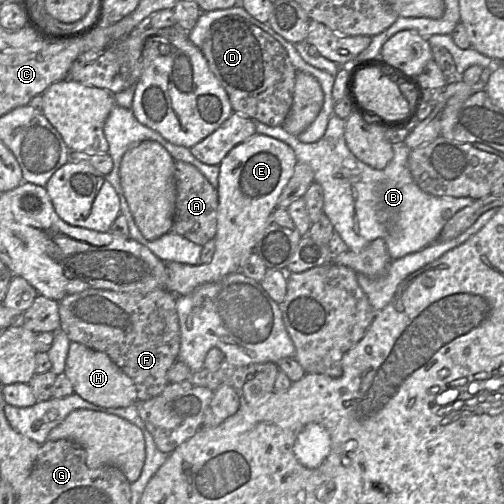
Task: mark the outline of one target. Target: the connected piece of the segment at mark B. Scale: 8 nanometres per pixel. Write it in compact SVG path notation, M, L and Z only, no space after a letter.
M243 6L202 12L195 26L188 32L188 40L201 49L210 26L225 16L238 16L269 33L287 51L296 71L308 73L320 83L324 94L321 111L298 136L288 133L283 126L272 127L258 120L254 120L254 123L258 134L285 142L294 150L298 161L312 168L314 181L323 189L323 212L331 221L334 232L340 235L350 250L359 251L373 240L381 238L386 242L390 257L393 260L399 259L437 240L447 220L475 201L471 197L434 196L421 190L410 173L408 156L411 149L404 142L392 144L394 157L384 169L371 168L356 158L346 144L345 122L334 114L332 89L335 76L305 62L293 43L274 31L268 22L255 19Z

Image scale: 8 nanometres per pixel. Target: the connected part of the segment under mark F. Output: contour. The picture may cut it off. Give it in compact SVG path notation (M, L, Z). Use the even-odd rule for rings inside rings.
M88 289L59 301L60 328L71 342L106 353L135 384L138 401L160 395L169 384L167 373L178 360L180 325L176 309L177 296L166 289L148 294L121 293L110 290Z

